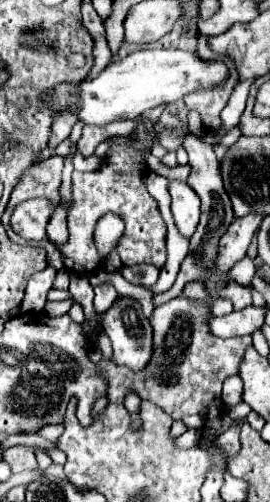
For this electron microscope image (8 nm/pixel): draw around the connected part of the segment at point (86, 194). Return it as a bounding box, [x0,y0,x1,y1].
[55,136,167,274]

